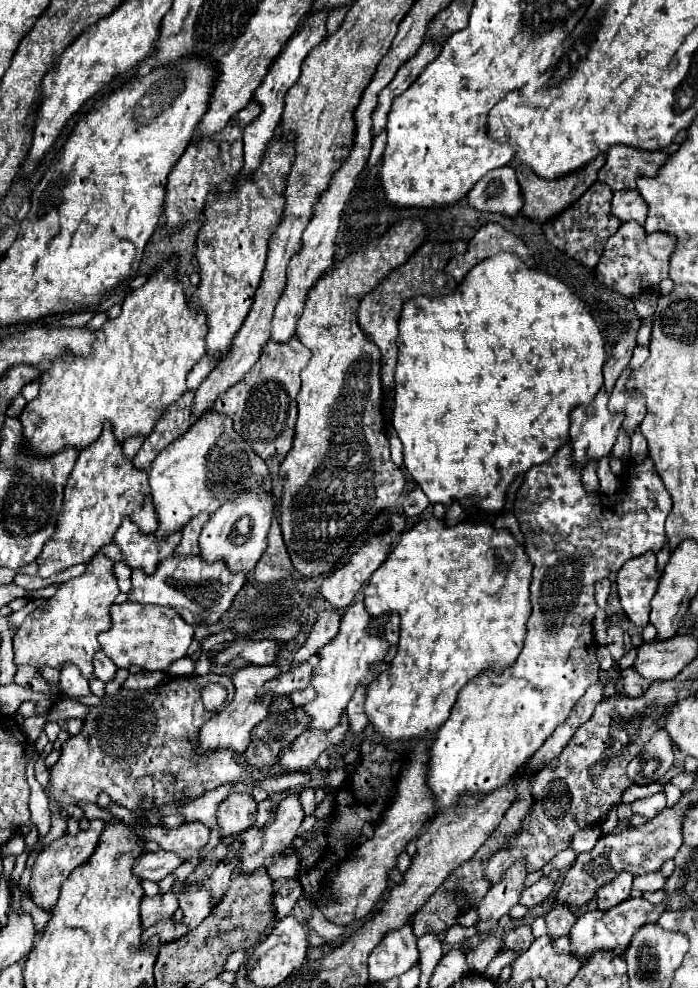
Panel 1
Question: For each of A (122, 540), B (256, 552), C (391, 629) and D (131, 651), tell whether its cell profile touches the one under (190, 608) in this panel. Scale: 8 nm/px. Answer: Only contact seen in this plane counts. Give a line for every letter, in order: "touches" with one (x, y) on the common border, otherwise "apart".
A: touches (145, 571)
B: touches (225, 564)
C: apart
D: touches (164, 606)

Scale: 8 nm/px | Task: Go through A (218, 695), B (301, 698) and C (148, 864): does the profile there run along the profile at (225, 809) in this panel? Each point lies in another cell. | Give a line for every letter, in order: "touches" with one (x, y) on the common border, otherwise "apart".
A: apart
B: apart
C: apart

